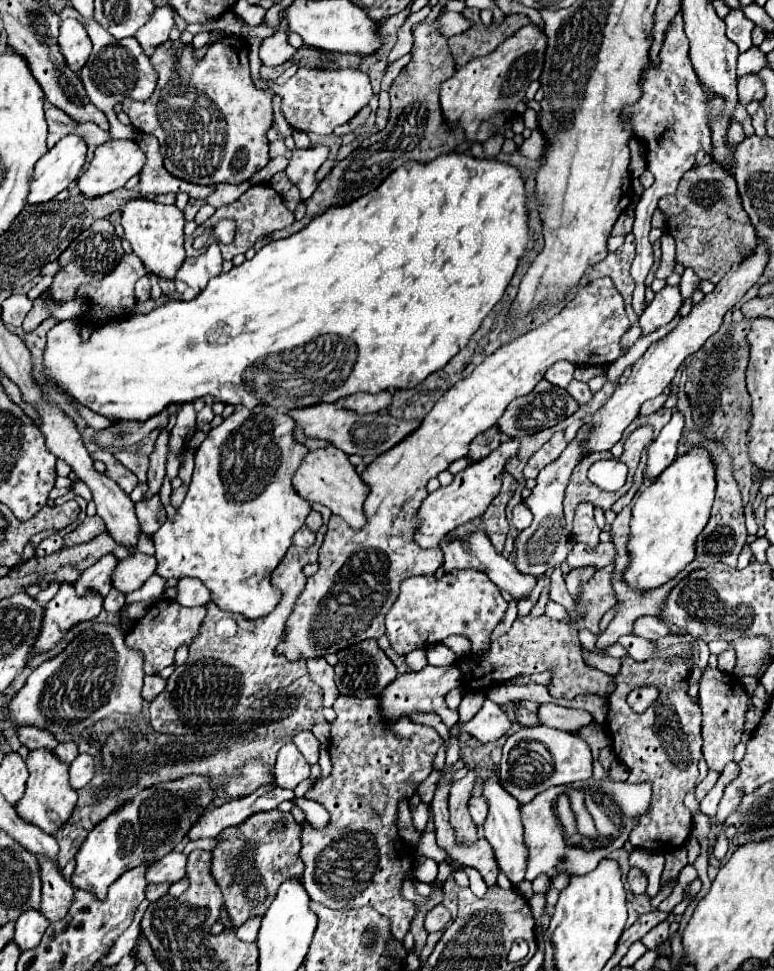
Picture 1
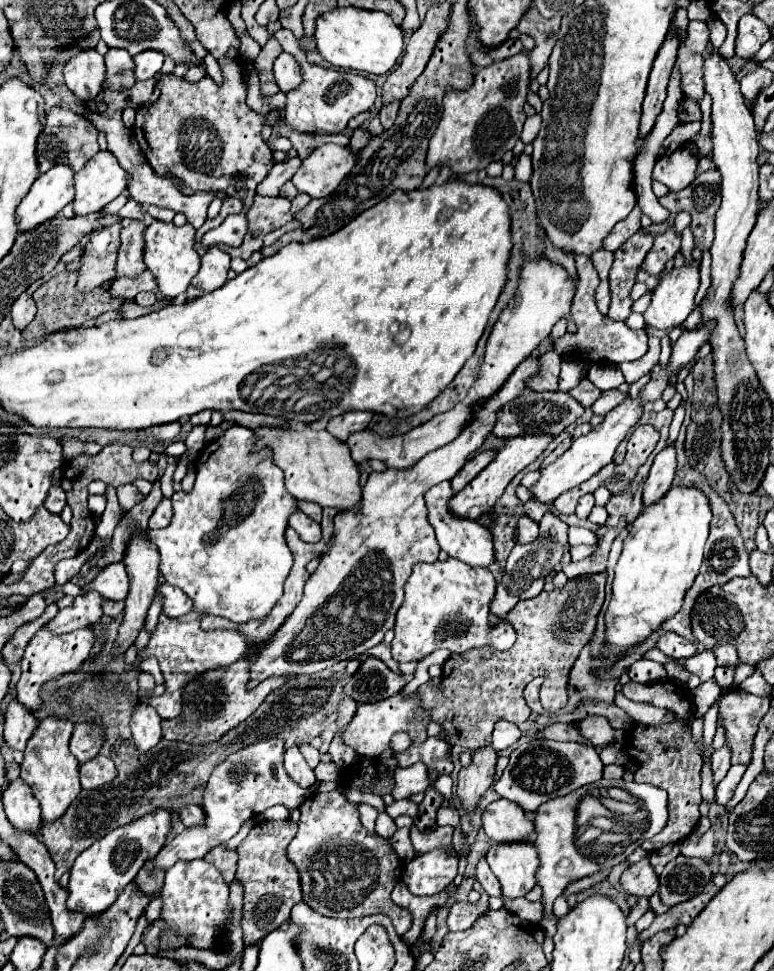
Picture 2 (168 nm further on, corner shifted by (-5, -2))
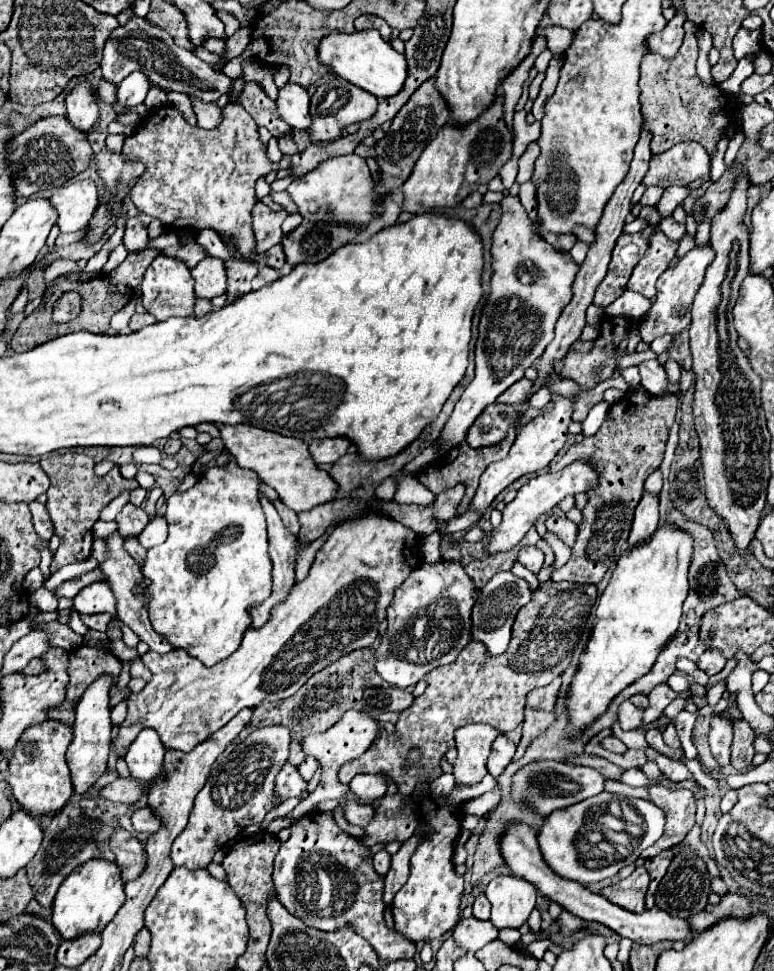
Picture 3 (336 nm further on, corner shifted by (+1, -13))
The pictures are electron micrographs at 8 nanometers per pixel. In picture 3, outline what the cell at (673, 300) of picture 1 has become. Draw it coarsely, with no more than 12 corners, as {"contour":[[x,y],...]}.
{"contour":[[693,247],[657,281],[639,321],[649,345],[691,323],[691,305],[713,249]]}

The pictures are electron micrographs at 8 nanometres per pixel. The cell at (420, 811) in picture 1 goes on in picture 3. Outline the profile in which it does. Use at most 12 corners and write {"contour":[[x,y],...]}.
{"contour":[[347,801],[345,817],[351,825],[367,827],[371,805],[359,805]]}

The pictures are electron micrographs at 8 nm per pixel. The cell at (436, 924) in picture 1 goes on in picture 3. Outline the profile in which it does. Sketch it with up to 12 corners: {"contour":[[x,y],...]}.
{"contour":[[463,917],[453,929],[459,947],[475,953],[497,929],[487,919]]}

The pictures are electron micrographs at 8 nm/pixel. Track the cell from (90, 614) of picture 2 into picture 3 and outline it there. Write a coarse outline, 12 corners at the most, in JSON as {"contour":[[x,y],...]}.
{"contour":[[33,629],[5,655],[1,675],[25,669],[53,649],[51,635]]}

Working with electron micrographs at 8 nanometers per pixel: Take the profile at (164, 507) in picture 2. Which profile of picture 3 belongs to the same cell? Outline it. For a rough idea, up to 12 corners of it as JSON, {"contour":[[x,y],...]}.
{"contour":[[155,515],[139,533],[149,549],[167,539],[167,519]]}

